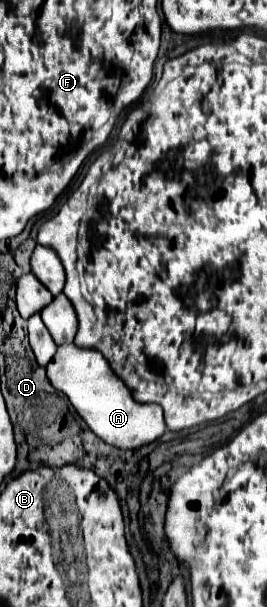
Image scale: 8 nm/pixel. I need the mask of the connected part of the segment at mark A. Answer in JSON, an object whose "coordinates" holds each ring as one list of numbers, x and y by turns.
{"coordinates":[[73,343,61,345,47,365,47,377,55,389,69,397,71,405,89,429,109,445,119,449,139,449,141,445,159,439,167,429,163,409,153,403,135,403,127,385,115,377,113,369,97,349,75,347]]}

